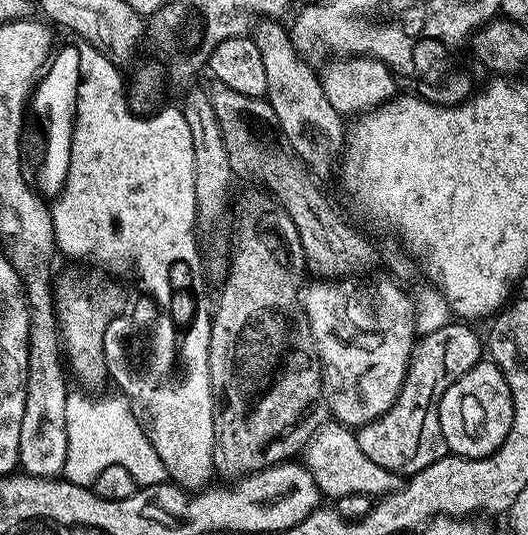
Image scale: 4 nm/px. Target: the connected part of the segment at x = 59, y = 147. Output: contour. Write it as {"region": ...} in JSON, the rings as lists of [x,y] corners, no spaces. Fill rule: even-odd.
{"region":[[[74,47],[60,48],[51,58],[39,85],[37,96],[46,101],[48,109],[48,129],[46,131],[46,149],[42,161],[42,175],[34,180],[35,188],[41,196],[52,199],[60,194],[64,186],[69,163],[72,158],[73,124],[76,122],[77,99],[82,84],[80,77],[80,53]]]}

